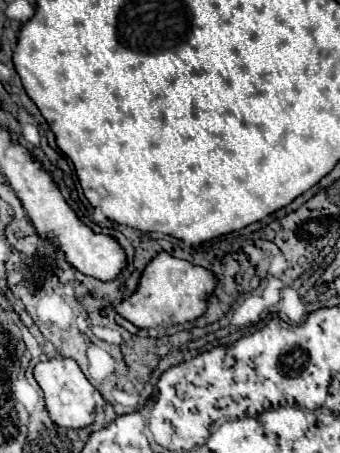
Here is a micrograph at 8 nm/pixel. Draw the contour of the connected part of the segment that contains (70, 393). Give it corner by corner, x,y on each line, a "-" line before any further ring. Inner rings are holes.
52,358
46,362
38,362
34,366
34,378
44,392
44,402
50,418
62,428
90,426
104,406
100,392
88,382
88,378
82,374
80,366
72,358

